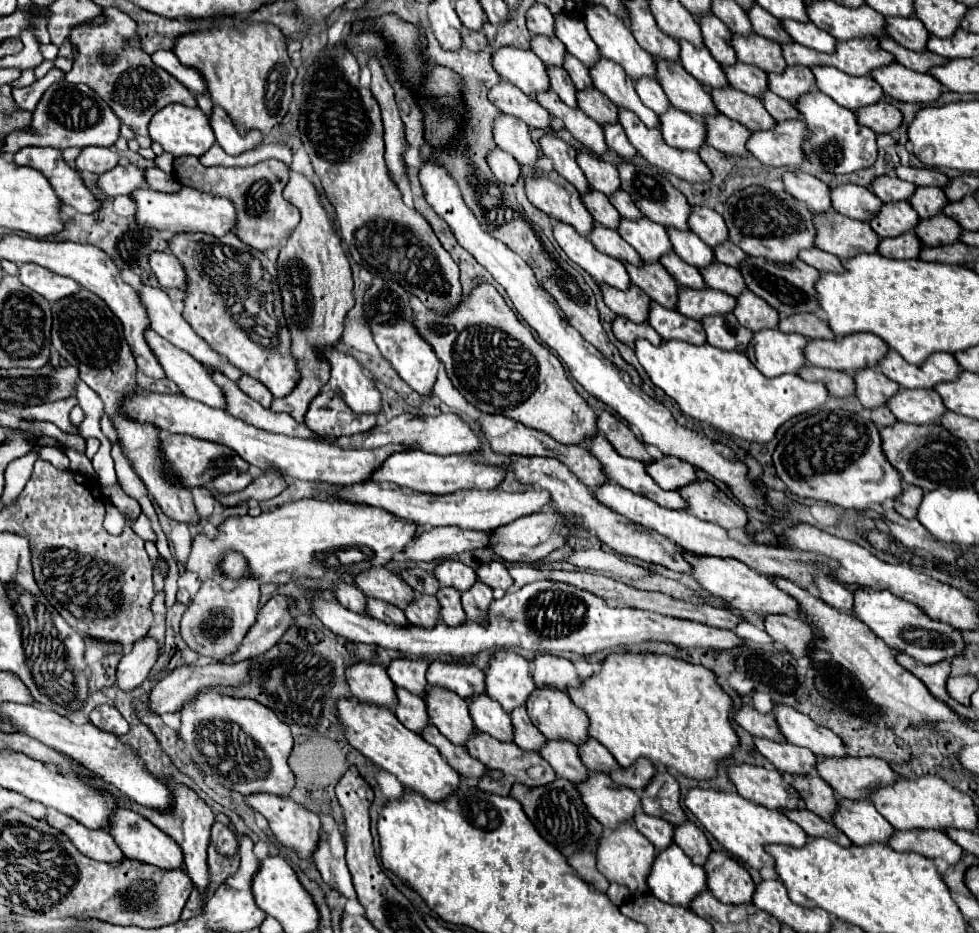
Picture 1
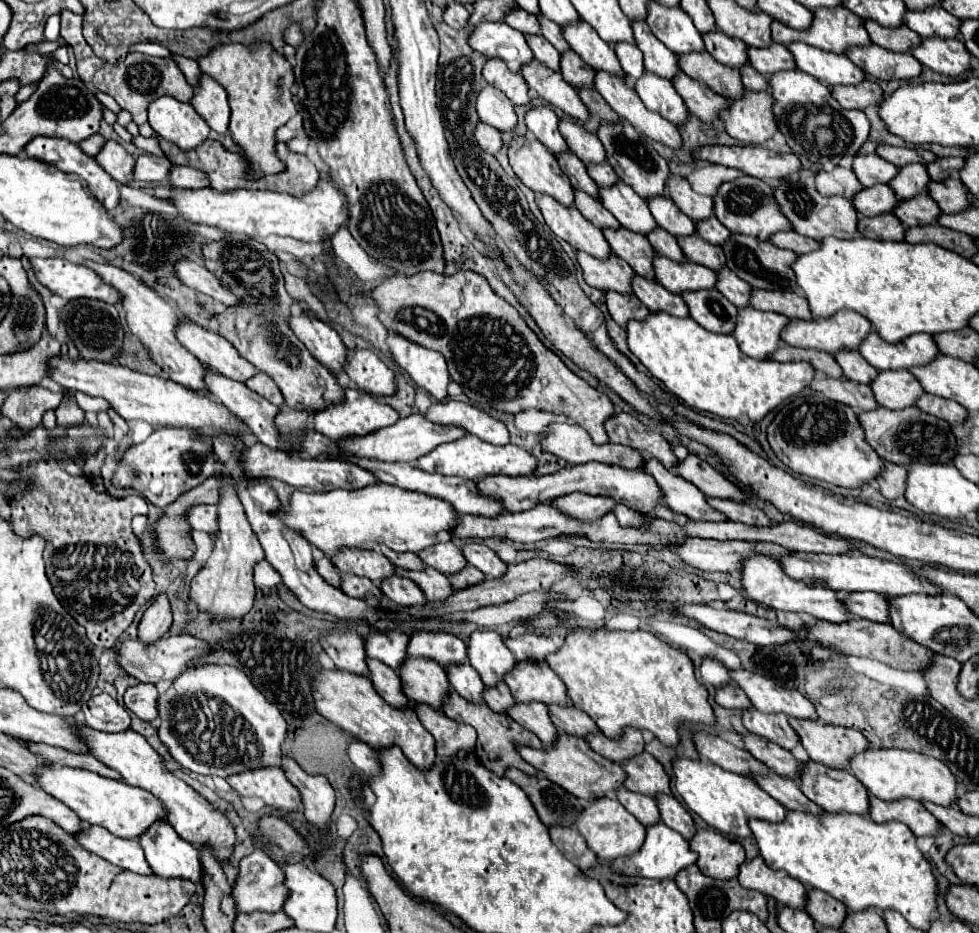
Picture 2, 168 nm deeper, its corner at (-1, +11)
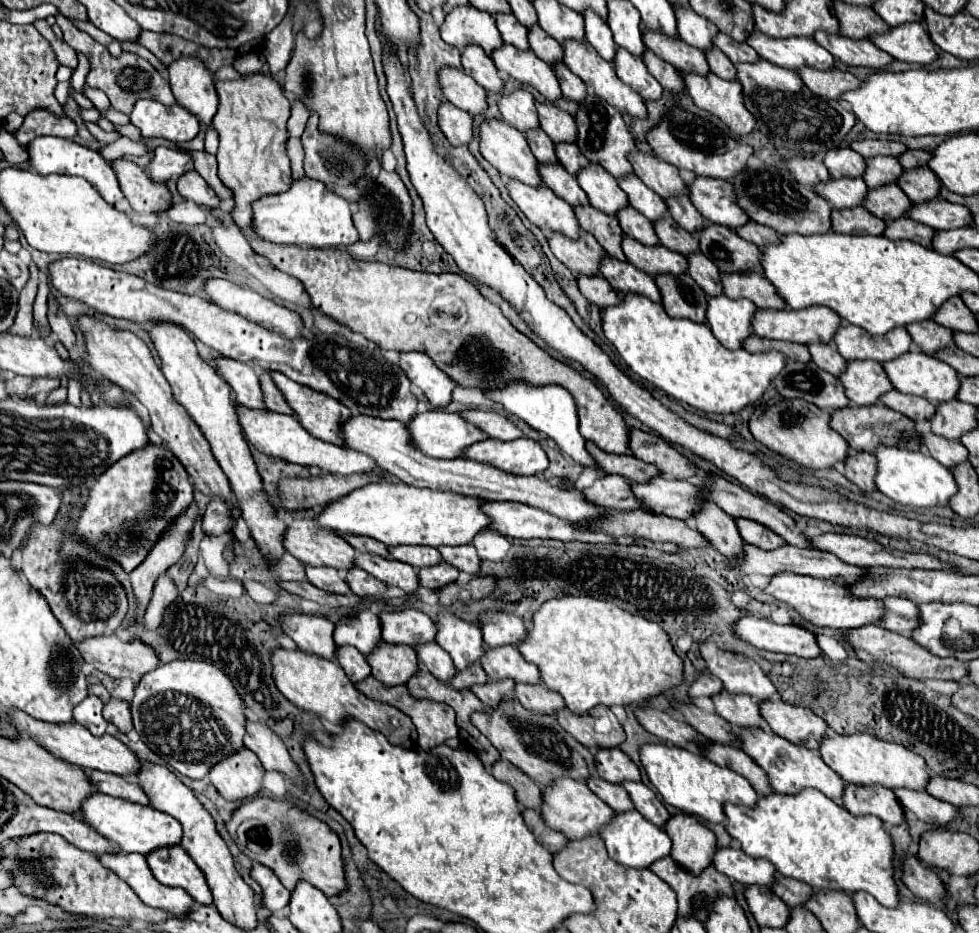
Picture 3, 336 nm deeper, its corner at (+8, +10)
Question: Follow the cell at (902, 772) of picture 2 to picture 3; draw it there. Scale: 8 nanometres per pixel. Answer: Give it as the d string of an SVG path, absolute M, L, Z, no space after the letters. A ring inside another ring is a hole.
M852 734L852 736L828 736L820 746L822 760L848 784L858 786L874 786L880 784L884 788L910 788L910 790L926 790L930 782L930 774L922 756L904 748L902 744L878 740L870 734Z

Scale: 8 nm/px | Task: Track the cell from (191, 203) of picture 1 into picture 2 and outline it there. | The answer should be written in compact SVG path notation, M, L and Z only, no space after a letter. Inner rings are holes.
M325 177L307 191L303 197L289 193L271 193L271 191L229 191L219 193L215 189L175 189L173 199L179 213L191 223L215 225L223 231L245 233L247 237L269 237L283 235L299 241L331 241L331 237L347 223L347 199L345 195Z

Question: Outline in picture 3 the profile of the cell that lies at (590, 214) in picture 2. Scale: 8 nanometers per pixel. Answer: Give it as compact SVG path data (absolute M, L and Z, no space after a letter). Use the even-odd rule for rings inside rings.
M540 164L540 176L544 184L560 198L564 198L570 206L590 206L588 196L582 192L582 188L576 182L576 176L568 174L560 164L558 166L542 166Z

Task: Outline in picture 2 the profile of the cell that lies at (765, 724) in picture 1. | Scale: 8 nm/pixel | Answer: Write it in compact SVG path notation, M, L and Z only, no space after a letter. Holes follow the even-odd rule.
M723 685L715 691L715 701L721 707L727 709L735 709L735 711L743 711L747 707L751 707L751 701L747 699L747 695L743 693L743 689L739 689L739 685Z

